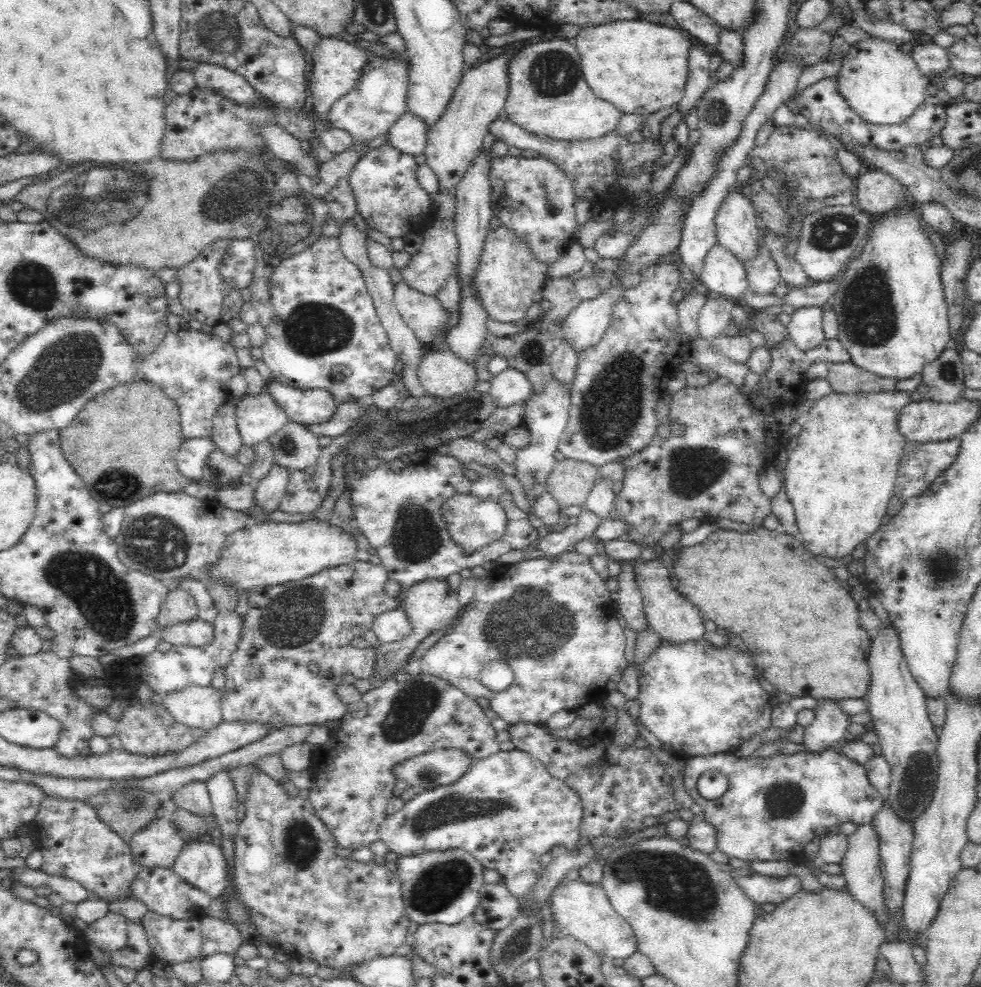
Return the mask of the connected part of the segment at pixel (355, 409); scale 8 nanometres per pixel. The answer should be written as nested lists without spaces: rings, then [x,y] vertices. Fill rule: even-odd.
[[[370,398],[355,399],[339,403],[334,417],[327,423],[306,426],[310,432],[320,437],[331,436],[332,438],[349,432],[350,428],[357,426],[357,422],[369,413],[369,406],[373,405]]]

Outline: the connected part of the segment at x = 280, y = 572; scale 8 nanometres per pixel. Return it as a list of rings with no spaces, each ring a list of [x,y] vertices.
[[[249,522],[245,528],[234,532],[228,536],[222,547],[222,556],[216,564],[209,570],[207,577],[219,578],[219,580],[229,580],[242,592],[249,592],[260,586],[272,586],[272,584],[284,584],[290,580],[300,580],[307,576],[312,576],[322,570],[338,567],[344,564],[351,564],[355,561],[356,552],[360,550],[356,546],[355,538],[348,534],[347,530],[342,530],[340,526],[334,526],[329,522]]]

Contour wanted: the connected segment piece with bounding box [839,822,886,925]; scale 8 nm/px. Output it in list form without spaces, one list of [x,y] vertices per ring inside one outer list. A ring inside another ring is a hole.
[[[860,824],[852,835],[848,835],[848,848],[844,858],[839,862],[842,875],[846,881],[847,889],[864,906],[867,906],[872,912],[875,912],[876,918],[880,923],[886,922],[886,911],[884,911],[884,899],[882,899],[882,881],[879,846],[880,839],[875,831],[873,824]]]

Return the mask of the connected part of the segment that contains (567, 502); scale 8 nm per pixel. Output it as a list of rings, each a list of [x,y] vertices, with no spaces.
[[[558,456],[546,480],[547,491],[561,508],[582,507],[590,496],[598,472],[596,465]]]

